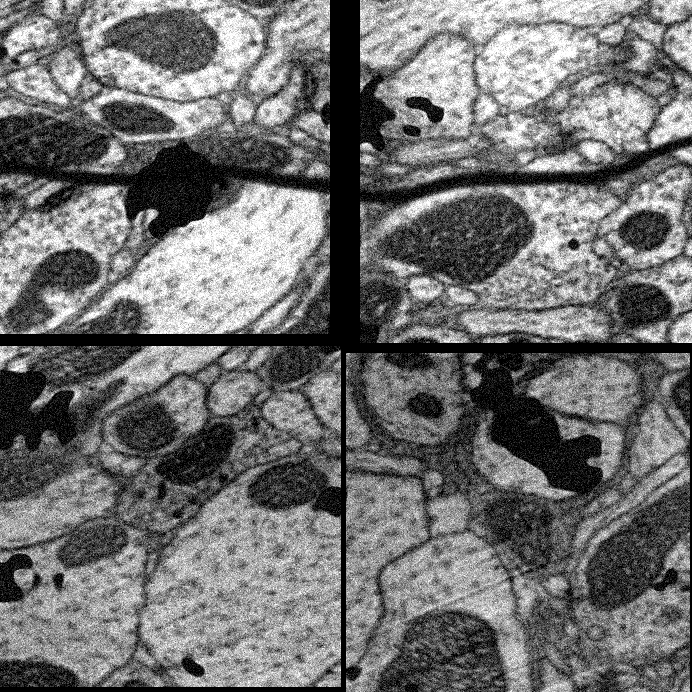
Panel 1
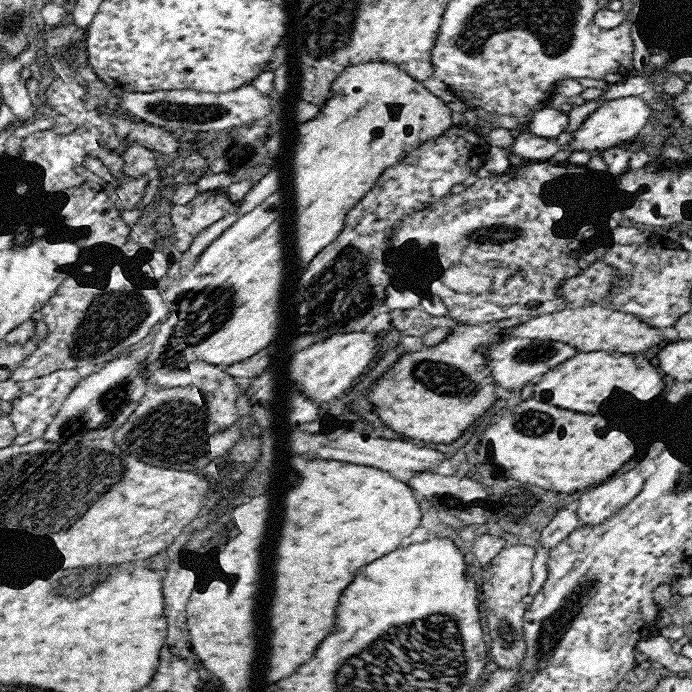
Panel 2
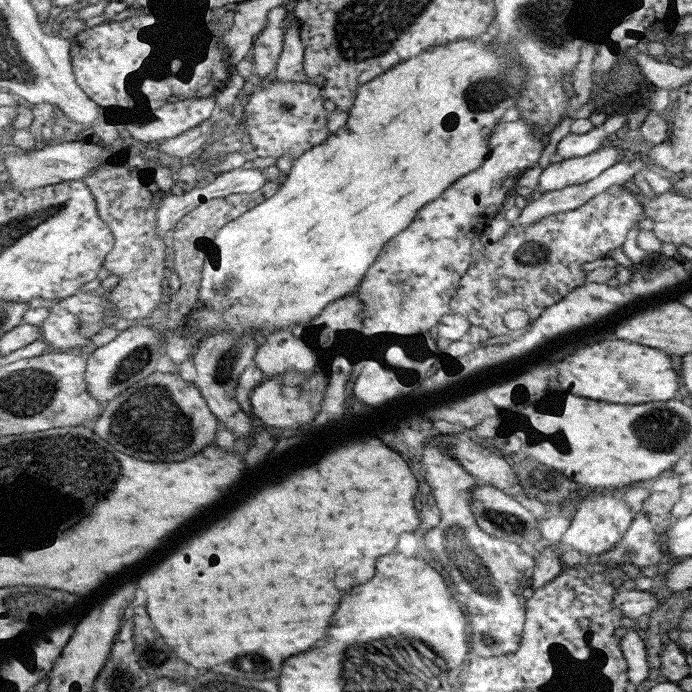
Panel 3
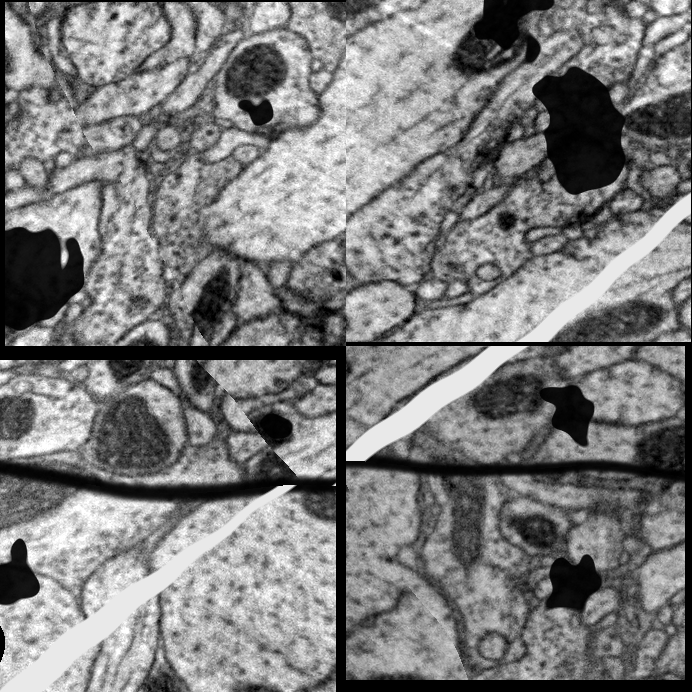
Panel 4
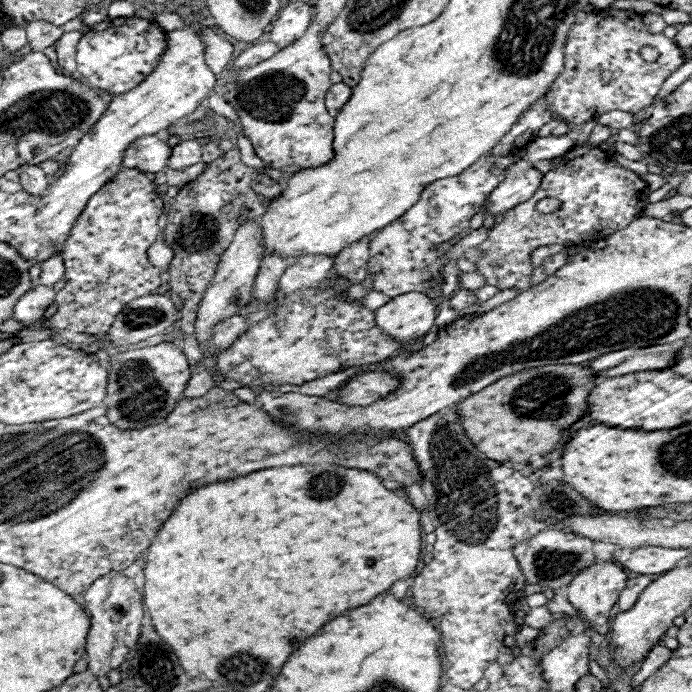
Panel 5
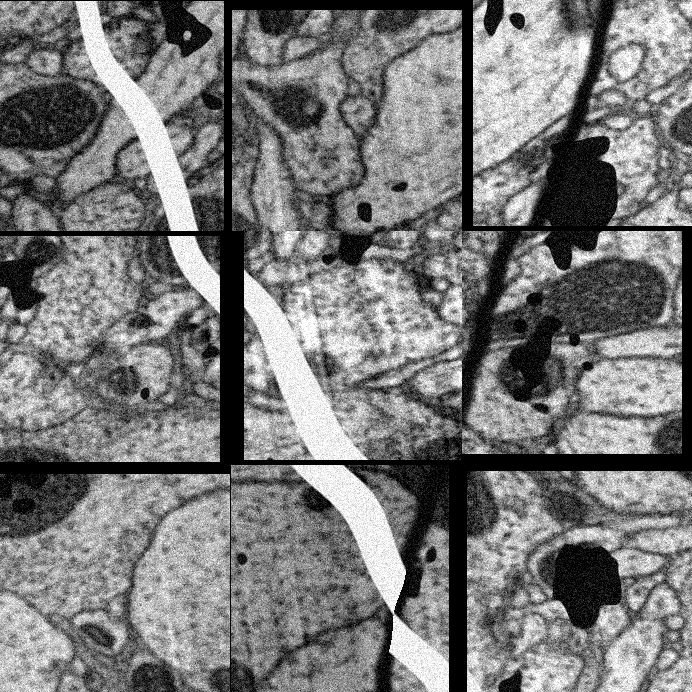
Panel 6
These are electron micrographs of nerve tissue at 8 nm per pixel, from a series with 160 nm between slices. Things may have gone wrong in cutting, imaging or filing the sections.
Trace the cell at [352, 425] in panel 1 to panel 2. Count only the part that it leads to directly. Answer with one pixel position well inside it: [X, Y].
[324, 370]

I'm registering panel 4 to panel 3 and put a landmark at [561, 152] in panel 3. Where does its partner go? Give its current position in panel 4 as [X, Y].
[538, 120]

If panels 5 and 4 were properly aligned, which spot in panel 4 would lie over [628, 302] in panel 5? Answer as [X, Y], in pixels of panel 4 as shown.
[621, 300]

